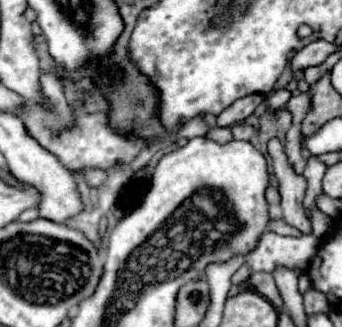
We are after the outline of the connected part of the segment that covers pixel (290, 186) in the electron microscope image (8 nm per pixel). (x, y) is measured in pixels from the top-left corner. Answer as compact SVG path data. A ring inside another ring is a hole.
M272 139L268 143L268 153L272 157L272 167L274 167L274 175L278 177L278 191L282 195L282 219L288 223L288 225L294 225L298 227L300 231L304 233L310 233L312 227L310 227L310 221L304 213L304 207L302 207L302 199L306 195L306 179L304 175L298 175L288 157L286 157L286 151L284 151L284 145L280 139Z

